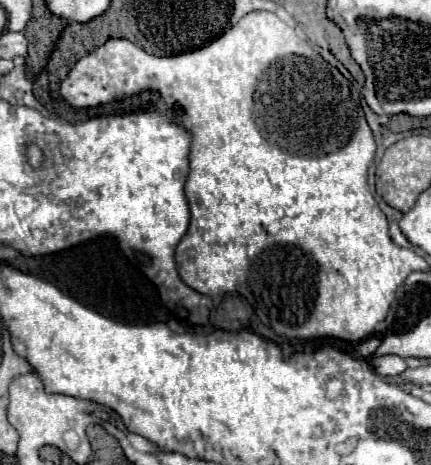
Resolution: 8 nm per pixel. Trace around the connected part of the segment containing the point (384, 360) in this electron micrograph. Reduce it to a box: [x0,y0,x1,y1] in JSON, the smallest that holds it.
[372,356,408,376]

